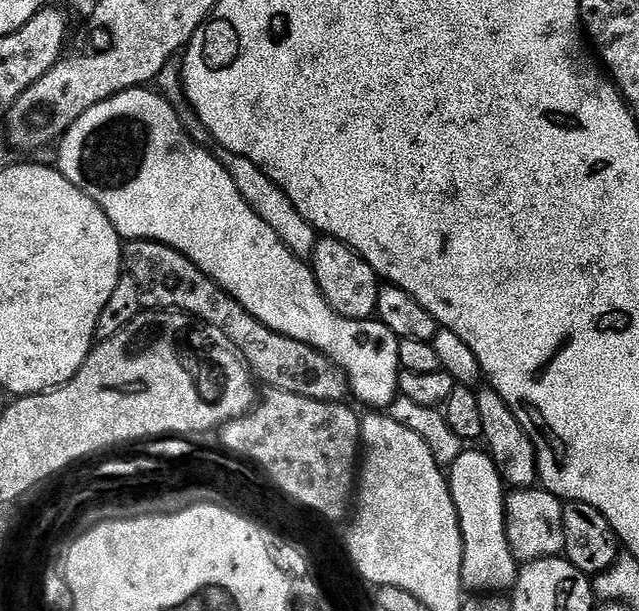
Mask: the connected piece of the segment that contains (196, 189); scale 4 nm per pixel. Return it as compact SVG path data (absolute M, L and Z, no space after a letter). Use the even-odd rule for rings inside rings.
M148 87L132 88L126 92L115 94L110 100L104 100L95 106L91 106L91 110L87 110L87 114L83 114L83 118L79 118L71 125L59 141L61 149L58 150L57 161L55 161L59 171L72 184L79 186L79 190L83 190L83 194L87 194L87 198L91 198L101 207L103 214L107 214L111 226L115 226L115 230L126 241L154 240L179 250L188 260L193 260L195 266L199 266L199 270L203 270L203 274L210 276L220 288L227 289L249 313L255 318L259 318L259 322L263 322L268 328L275 330L279 334L295 338L299 342L307 342L307 346L327 354L327 358L331 358L347 373L349 387L354 397L357 395L363 403L373 404L369 406L377 406L377 403L384 404L384 406L388 405L391 400L391 393L389 394L389 384L391 388L391 376L389 380L389 360L391 364L391 344L389 348L389 340L391 341L391 333L387 330L387 326L383 326L381 321L376 318L352 320L351 318L343 318L335 310L331 310L331 306L325 301L323 294L319 290L317 279L313 277L312 267L306 261L299 259L294 252L287 250L287 246L279 238L279 234L275 234L275 230L271 230L271 226L267 226L267 222L263 222L263 218L259 218L259 214L255 214L255 210L251 210L251 206L247 206L243 194L239 194L239 186L235 186L235 182L231 182L231 174L227 174L227 170L217 161L216 155L212 151L209 153L207 149L200 148L185 133L185 128L181 125L176 110L159 93L149 91L153 90Z

